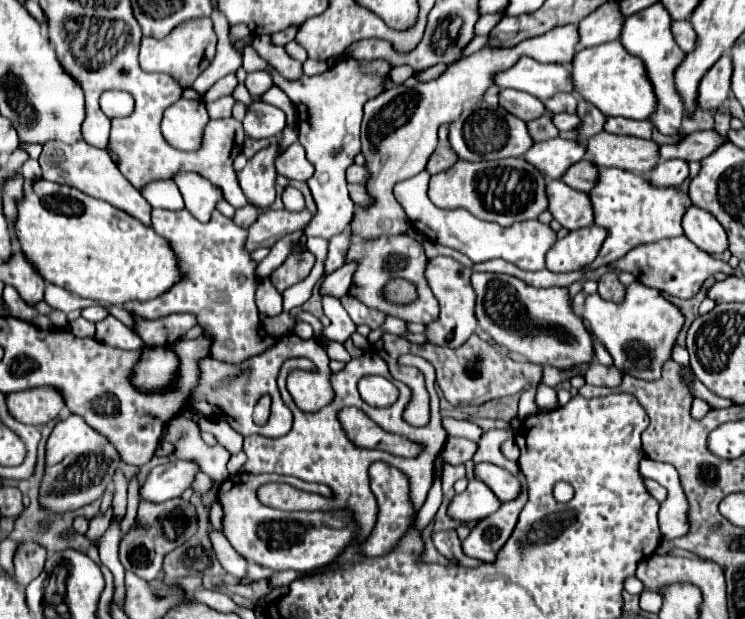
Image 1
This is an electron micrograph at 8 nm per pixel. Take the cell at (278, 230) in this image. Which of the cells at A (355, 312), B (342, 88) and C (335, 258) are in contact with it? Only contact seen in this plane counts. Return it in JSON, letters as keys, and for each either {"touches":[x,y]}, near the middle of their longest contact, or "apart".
{"A":"apart","B":{"touches":[310,222]},"C":"apart"}

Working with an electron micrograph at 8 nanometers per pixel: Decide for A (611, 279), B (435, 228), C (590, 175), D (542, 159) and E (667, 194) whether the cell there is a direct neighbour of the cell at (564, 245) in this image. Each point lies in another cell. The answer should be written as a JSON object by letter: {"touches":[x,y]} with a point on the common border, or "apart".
{"A":"apart","B":{"touches":[547,253]},"C":"apart","D":"apart","E":{"touches":[602,242]}}

